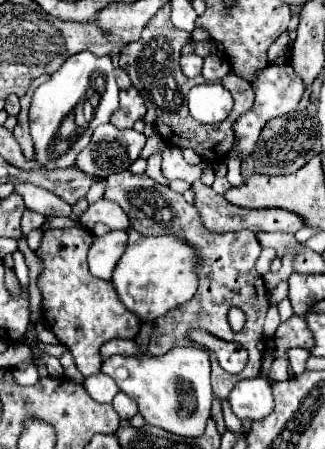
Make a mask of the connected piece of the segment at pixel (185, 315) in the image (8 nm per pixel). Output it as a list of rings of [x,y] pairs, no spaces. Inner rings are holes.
[[[128,169],[118,175],[106,177],[106,191],[104,199],[110,199],[118,203],[124,213],[128,215],[132,227],[142,235],[176,235],[186,239],[192,247],[196,247],[200,259],[198,275],[200,275],[200,287],[196,295],[180,305],[178,309],[168,311],[160,319],[154,321],[154,331],[150,339],[150,355],[166,355],[170,349],[186,345],[186,331],[190,329],[206,329],[208,333],[216,335],[224,341],[236,341],[240,345],[246,345],[250,359],[248,367],[234,375],[234,385],[242,379],[256,379],[260,377],[260,365],[266,351],[264,341],[264,317],[268,311],[268,293],[262,277],[258,275],[254,263],[262,251],[260,243],[256,243],[256,233],[252,231],[236,231],[236,233],[212,233],[208,231],[202,221],[200,213],[194,205],[186,203],[180,193],[174,193],[170,187],[164,187],[156,181],[152,181],[146,175],[134,175]],[[236,305],[246,313],[246,325],[242,333],[232,333],[228,325],[228,309]]]

